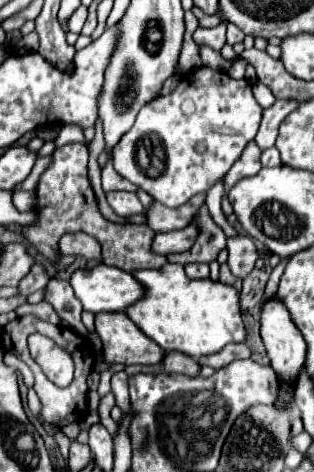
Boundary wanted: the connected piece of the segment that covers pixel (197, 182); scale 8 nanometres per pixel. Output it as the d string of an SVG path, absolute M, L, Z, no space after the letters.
M199 67L191 75L183 77L169 95L157 97L153 103L141 107L135 125L113 147L113 167L121 177L147 191L155 201L167 207L181 207L193 195L207 191L227 175L231 165L241 157L247 143L255 139L257 127L261 123L261 111L263 109L255 101L249 81L231 79L227 71Z

